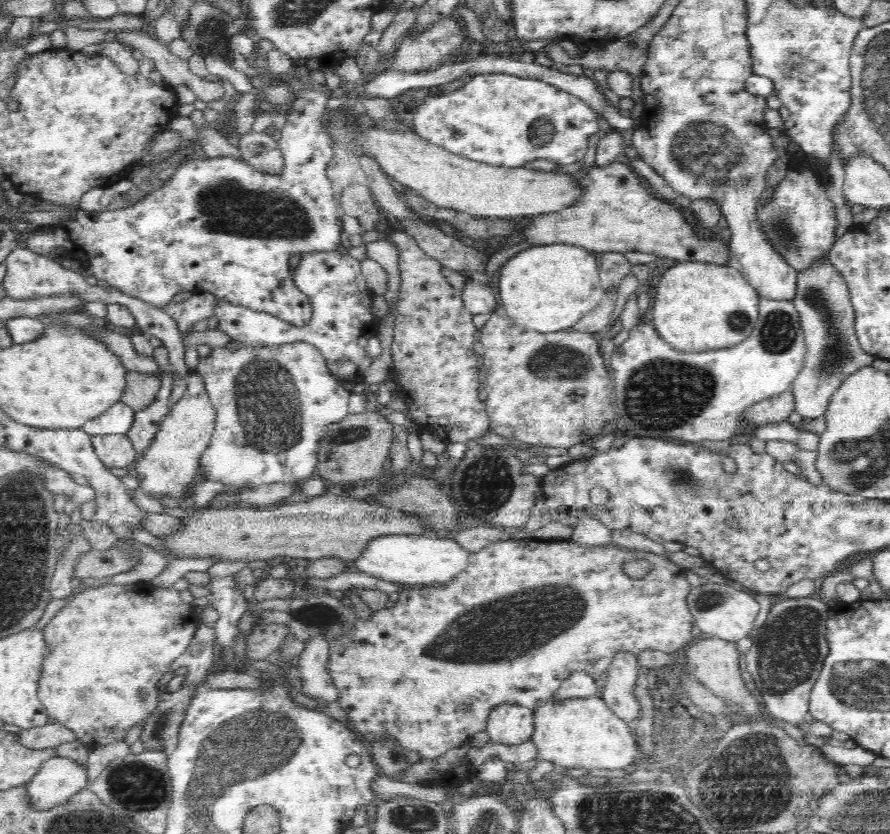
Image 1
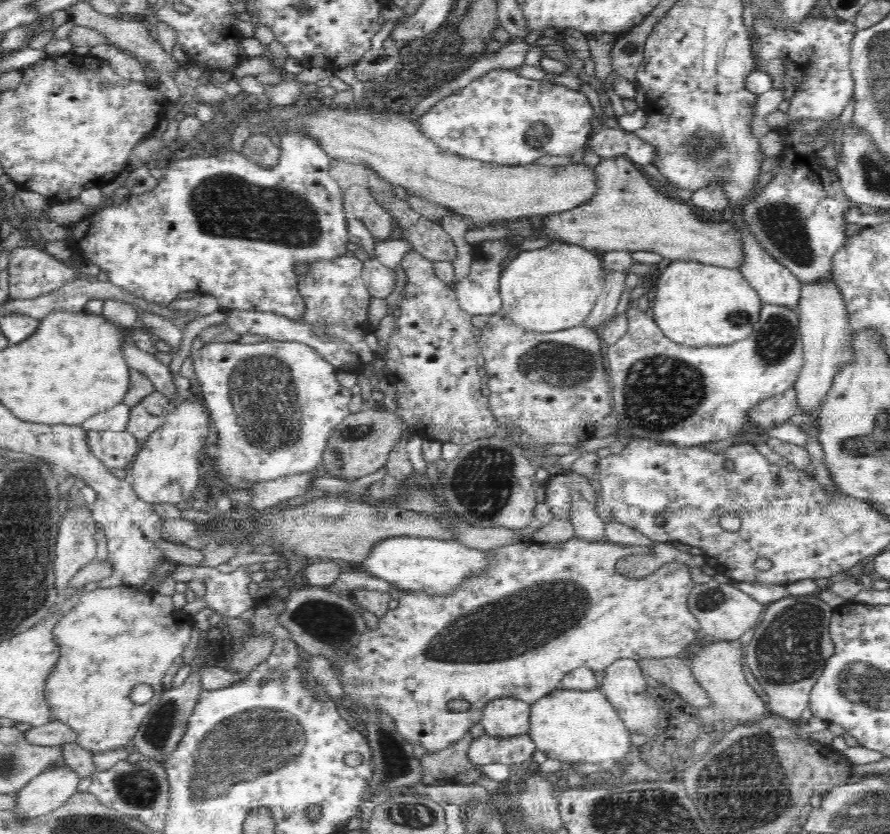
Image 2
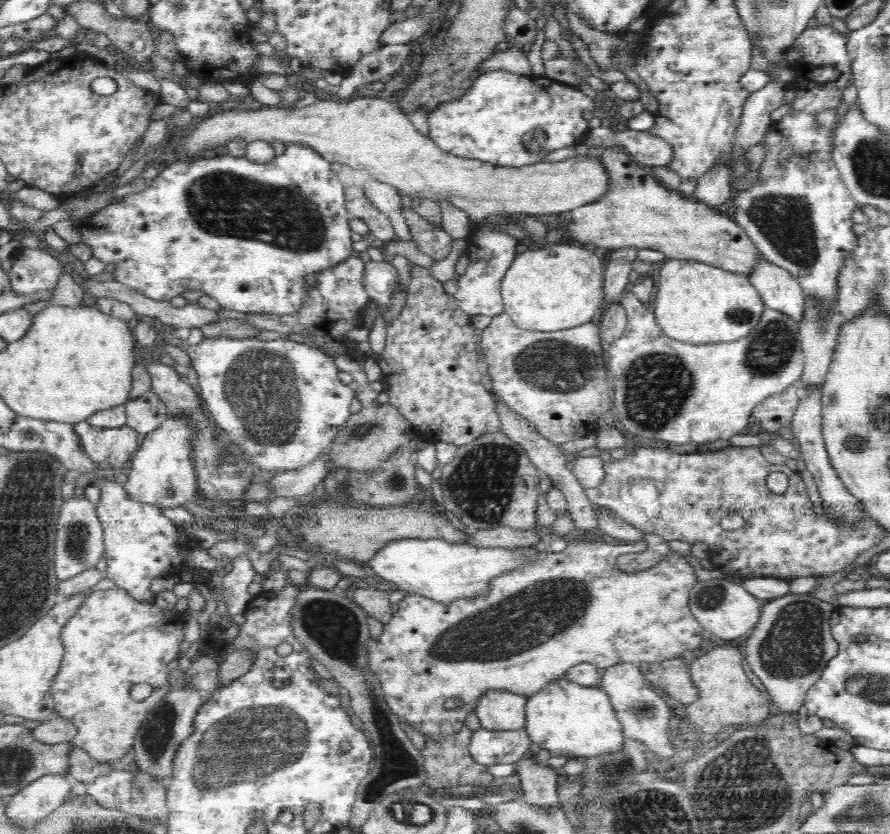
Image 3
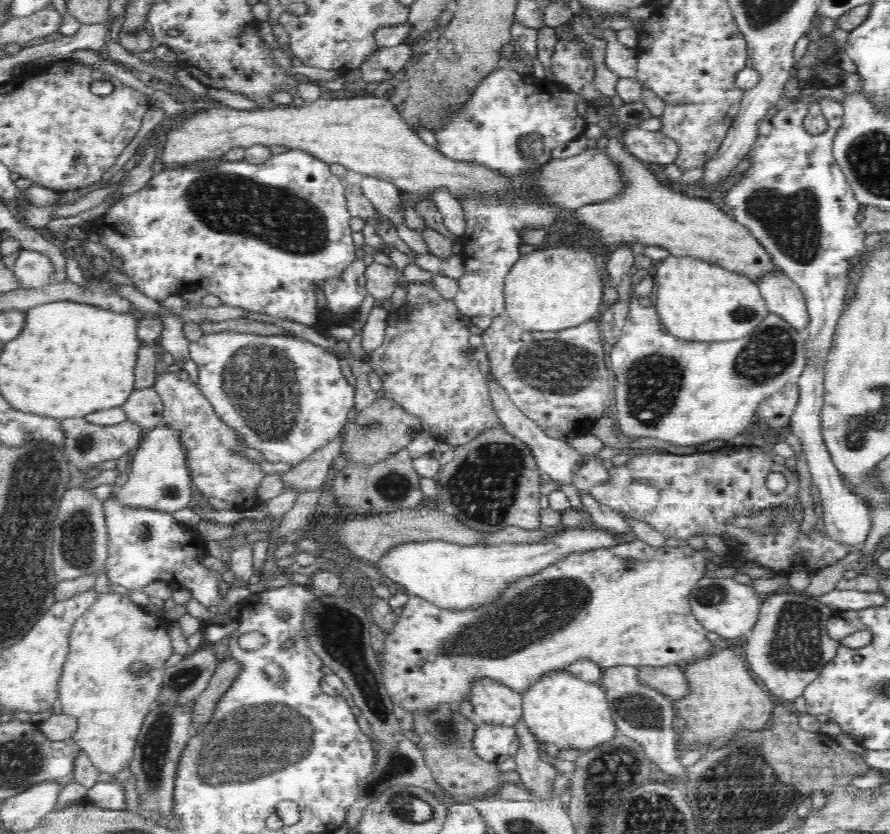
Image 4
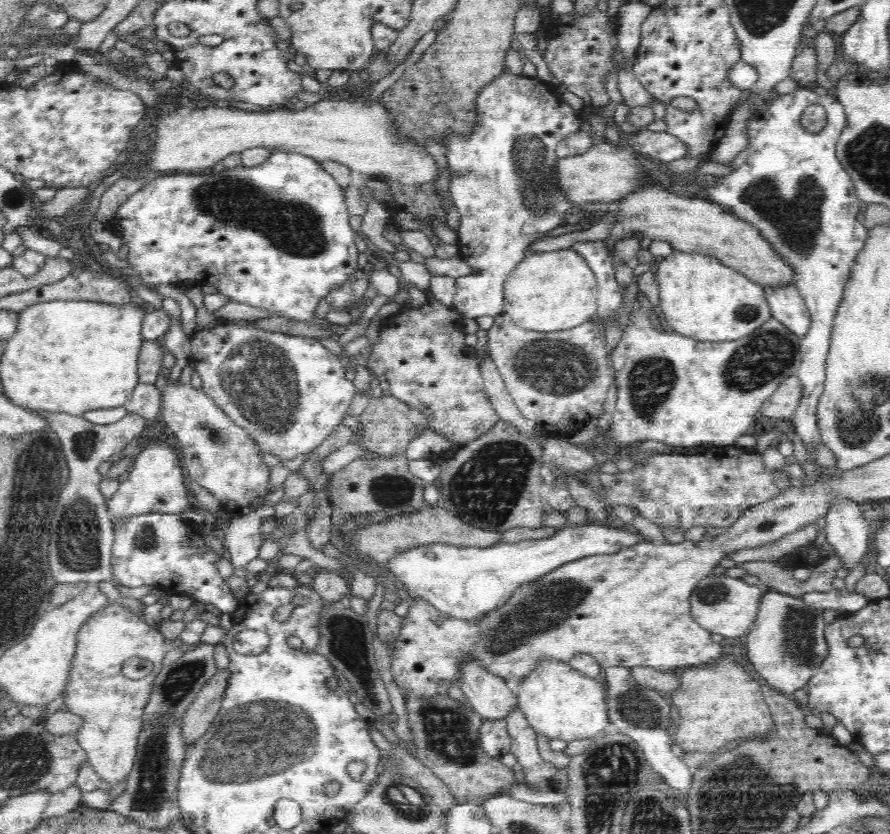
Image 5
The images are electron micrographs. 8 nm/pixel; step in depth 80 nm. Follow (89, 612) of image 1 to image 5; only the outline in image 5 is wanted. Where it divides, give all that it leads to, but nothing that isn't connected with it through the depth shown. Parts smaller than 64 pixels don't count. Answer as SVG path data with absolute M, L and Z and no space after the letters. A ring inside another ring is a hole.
M110 601L103 609L97 610L86 619L78 630L75 643L75 657L71 664L72 668L69 670L68 682L63 690L63 702L66 704L66 710L83 718L83 723L74 733L76 740L85 750L87 760L90 761L98 777L102 779L104 786L112 789L127 778L135 763L139 734L143 729L144 706L148 704L152 694L152 684L162 670L162 660L171 645L160 633L159 628L153 628L142 619L142 616L134 615L128 608L115 601ZM132 656L152 662L153 669L147 671L144 678L132 680L122 673L122 666Z

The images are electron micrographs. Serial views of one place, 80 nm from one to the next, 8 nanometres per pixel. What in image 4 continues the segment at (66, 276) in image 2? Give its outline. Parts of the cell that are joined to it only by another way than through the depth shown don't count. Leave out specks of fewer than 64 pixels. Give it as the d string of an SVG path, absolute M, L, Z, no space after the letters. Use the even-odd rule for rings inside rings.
M21 249L13 271L22 289L46 286L55 277L55 265L50 258L34 249Z

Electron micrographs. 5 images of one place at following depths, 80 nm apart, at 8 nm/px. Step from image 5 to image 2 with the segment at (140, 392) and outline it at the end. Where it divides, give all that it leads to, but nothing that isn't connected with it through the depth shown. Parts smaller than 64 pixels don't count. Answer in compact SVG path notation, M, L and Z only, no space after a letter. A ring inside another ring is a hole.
M155 391L144 397L136 406L130 407L129 424L126 430L134 435L134 439L141 447L164 424L174 407L164 394Z

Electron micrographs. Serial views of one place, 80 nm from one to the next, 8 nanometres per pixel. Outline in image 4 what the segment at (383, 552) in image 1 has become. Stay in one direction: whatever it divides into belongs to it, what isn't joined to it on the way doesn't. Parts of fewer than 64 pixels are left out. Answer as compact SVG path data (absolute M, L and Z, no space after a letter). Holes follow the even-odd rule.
M581 525L564 529L563 533L552 537L548 543L540 541L524 544L504 543L496 546L462 546L441 540L407 542L384 554L376 561L376 566L389 583L402 584L409 596L426 599L448 610L478 608L495 601L511 582L538 573L569 554L611 549L630 541L630 538L632 539L597 526Z

